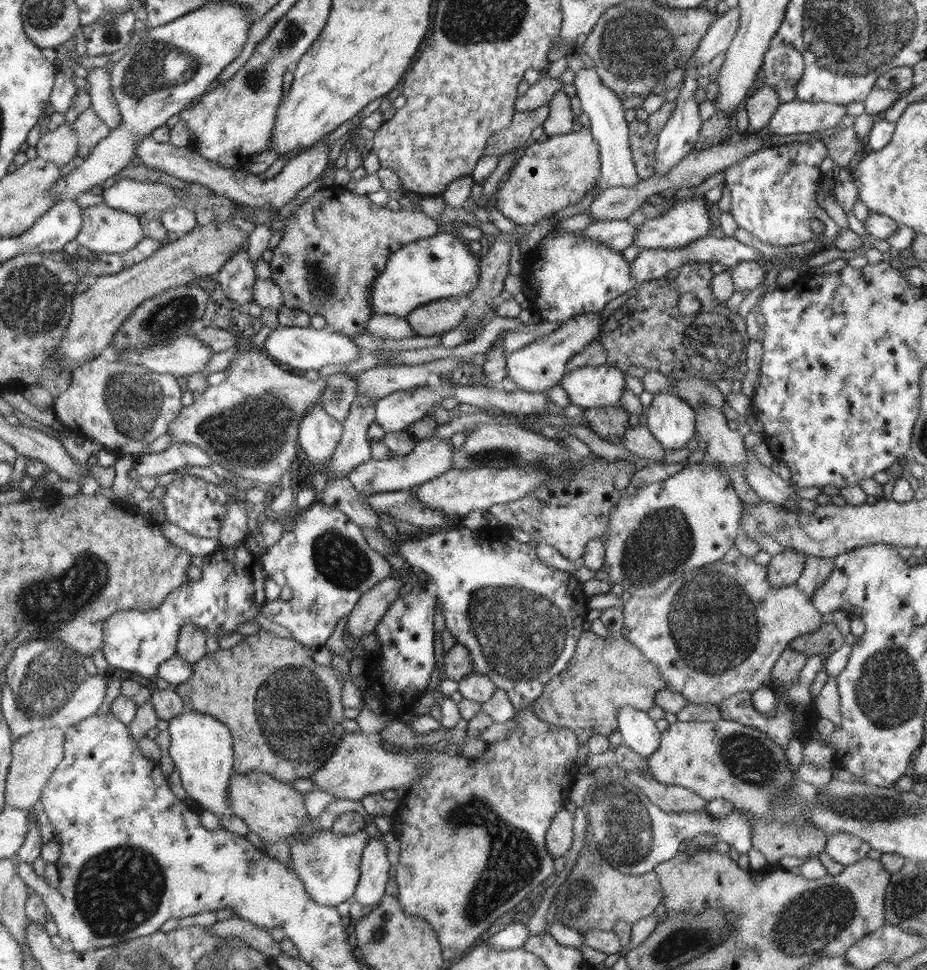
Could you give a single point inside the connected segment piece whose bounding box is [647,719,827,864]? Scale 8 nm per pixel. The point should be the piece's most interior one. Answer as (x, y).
(724, 759)

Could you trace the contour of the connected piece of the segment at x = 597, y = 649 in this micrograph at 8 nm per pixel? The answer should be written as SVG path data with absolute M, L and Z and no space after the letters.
M586 626L568 666L548 681L531 708L538 719L569 728L582 745L595 734L608 737L618 732L616 714L620 708L628 706L646 712L656 706L654 698L662 688L668 689L668 683L662 679L660 669L630 640L619 634L599 637Z

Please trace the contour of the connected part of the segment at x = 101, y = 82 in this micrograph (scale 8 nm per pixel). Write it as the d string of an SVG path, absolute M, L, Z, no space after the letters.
M106 67L94 68L94 70L88 71L86 80L90 84L88 92L94 112L112 132L122 131L120 109L112 94L110 71Z

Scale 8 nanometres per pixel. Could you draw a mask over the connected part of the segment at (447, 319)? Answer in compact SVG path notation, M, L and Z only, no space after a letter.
M460 298L434 300L415 308L407 317L408 324L418 336L443 335L455 329L465 318Z

